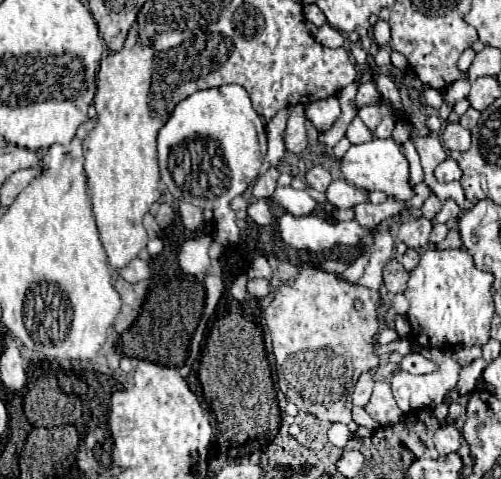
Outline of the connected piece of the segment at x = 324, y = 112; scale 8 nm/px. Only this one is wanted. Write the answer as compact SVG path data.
M327 97L305 105L305 117L317 127L317 131L329 129L339 115L341 115L341 109L339 109L337 97Z

